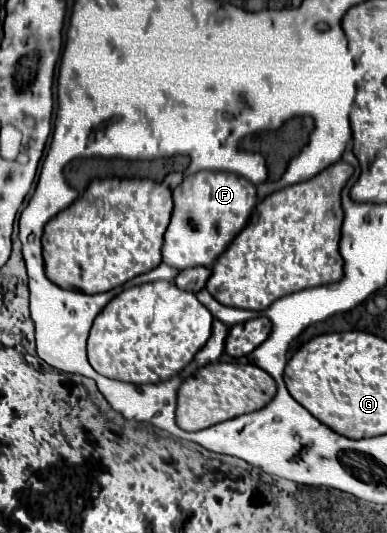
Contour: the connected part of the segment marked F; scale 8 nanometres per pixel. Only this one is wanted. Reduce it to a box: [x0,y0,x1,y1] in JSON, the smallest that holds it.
[162,171,256,271]

